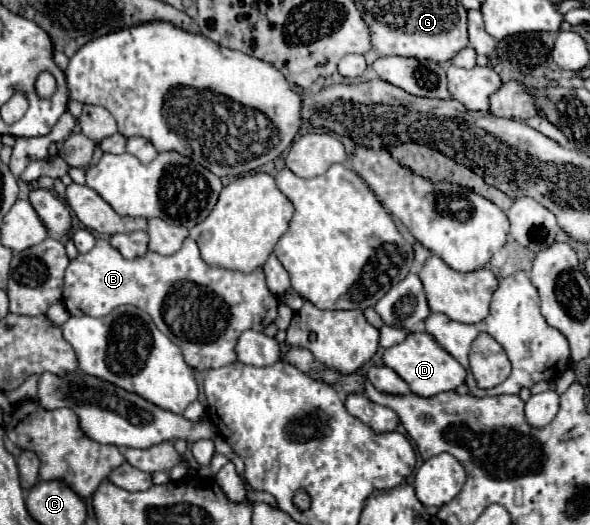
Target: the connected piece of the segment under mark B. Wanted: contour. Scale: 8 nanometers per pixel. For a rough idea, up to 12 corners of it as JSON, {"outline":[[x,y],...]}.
{"outline":[[189,237],[65,271],[71,315],[135,305],[205,371],[237,361],[279,299],[261,269],[209,267]]}

